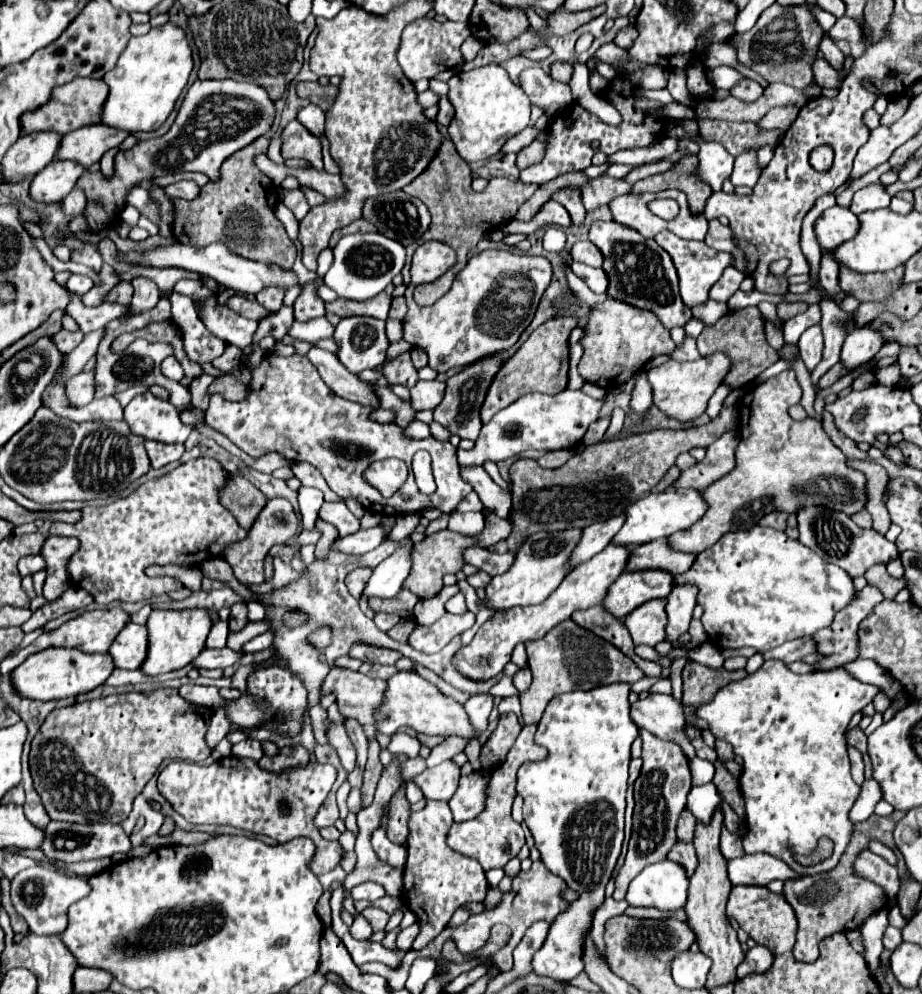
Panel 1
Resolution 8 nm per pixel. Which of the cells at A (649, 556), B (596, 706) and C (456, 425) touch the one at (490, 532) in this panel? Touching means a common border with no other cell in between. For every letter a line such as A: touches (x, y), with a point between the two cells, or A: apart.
A: apart
B: apart
C: apart

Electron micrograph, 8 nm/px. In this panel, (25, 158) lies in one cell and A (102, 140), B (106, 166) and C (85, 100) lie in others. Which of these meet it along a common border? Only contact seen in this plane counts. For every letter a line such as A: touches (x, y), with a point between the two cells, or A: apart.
A: touches (57, 147)
B: apart
C: touches (42, 131)

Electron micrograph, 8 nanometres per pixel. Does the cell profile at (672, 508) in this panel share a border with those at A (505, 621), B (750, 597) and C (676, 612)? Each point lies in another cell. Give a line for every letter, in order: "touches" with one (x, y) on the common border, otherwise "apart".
A: touches (618, 545)
B: apart
C: apart

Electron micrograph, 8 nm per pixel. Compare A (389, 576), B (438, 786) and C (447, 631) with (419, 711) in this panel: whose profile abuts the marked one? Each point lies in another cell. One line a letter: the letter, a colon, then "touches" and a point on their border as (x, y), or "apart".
A: apart
B: apart
C: apart

